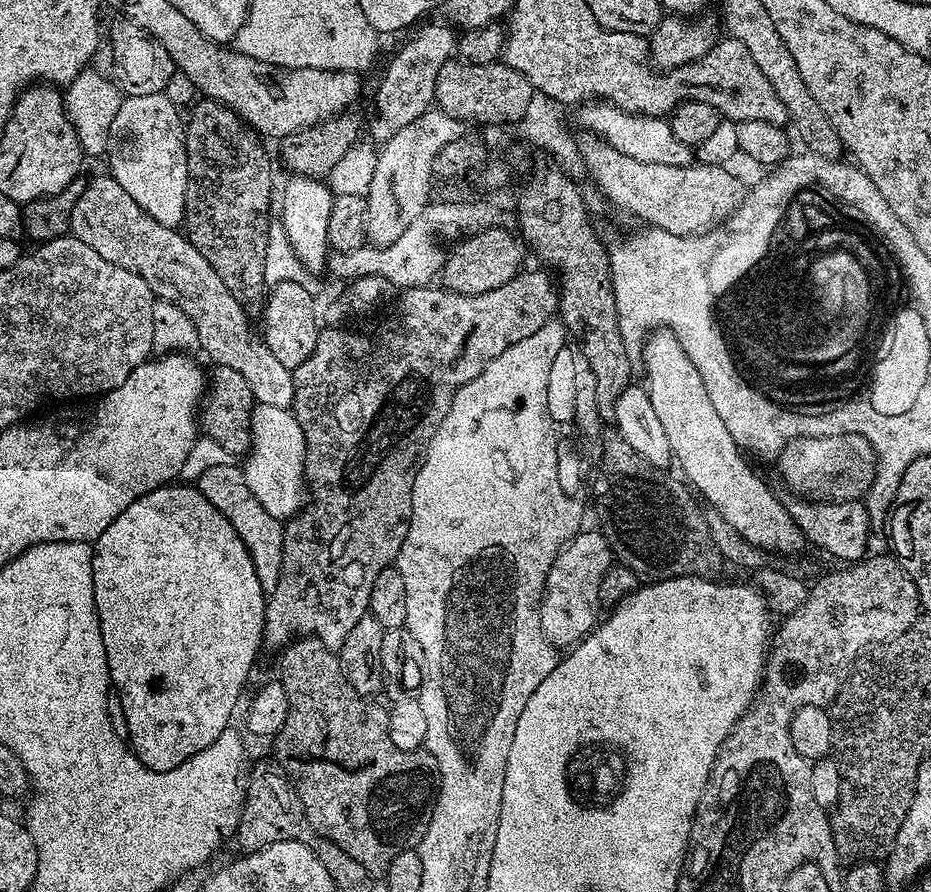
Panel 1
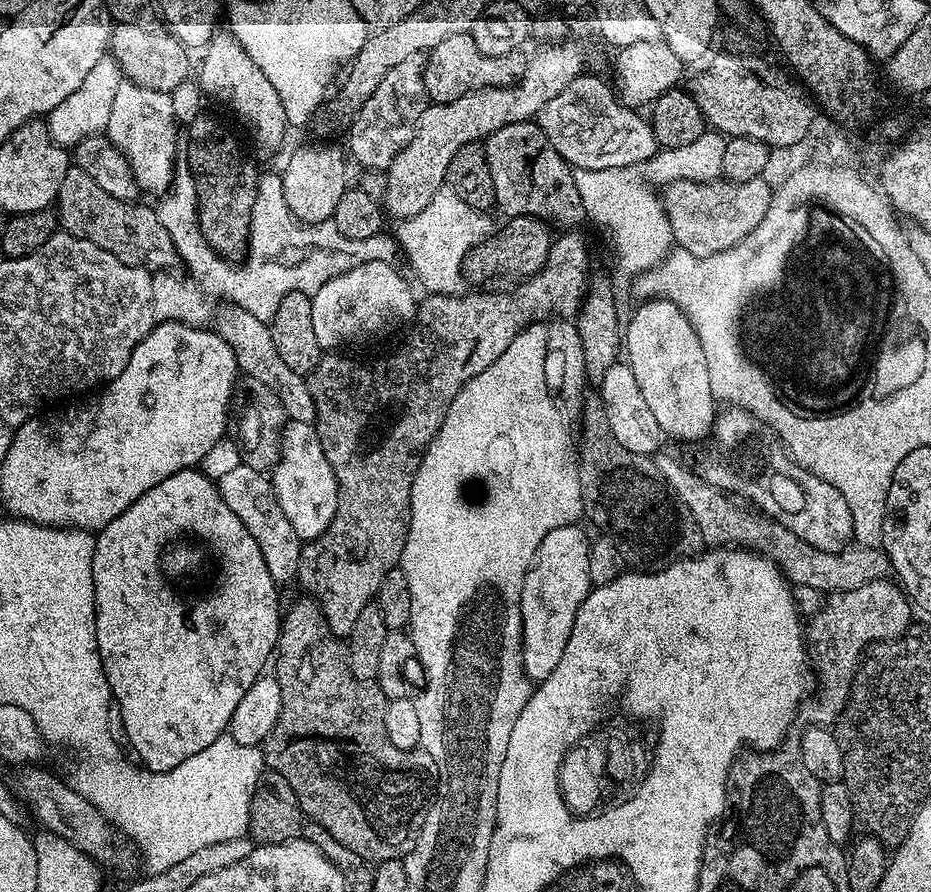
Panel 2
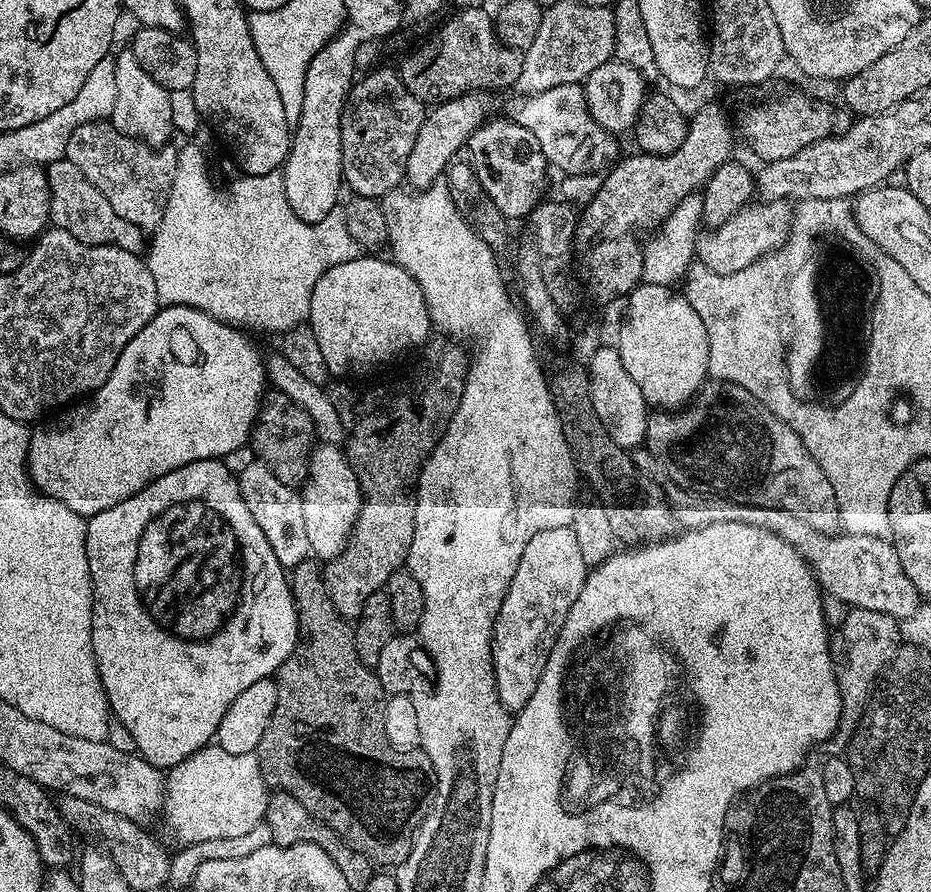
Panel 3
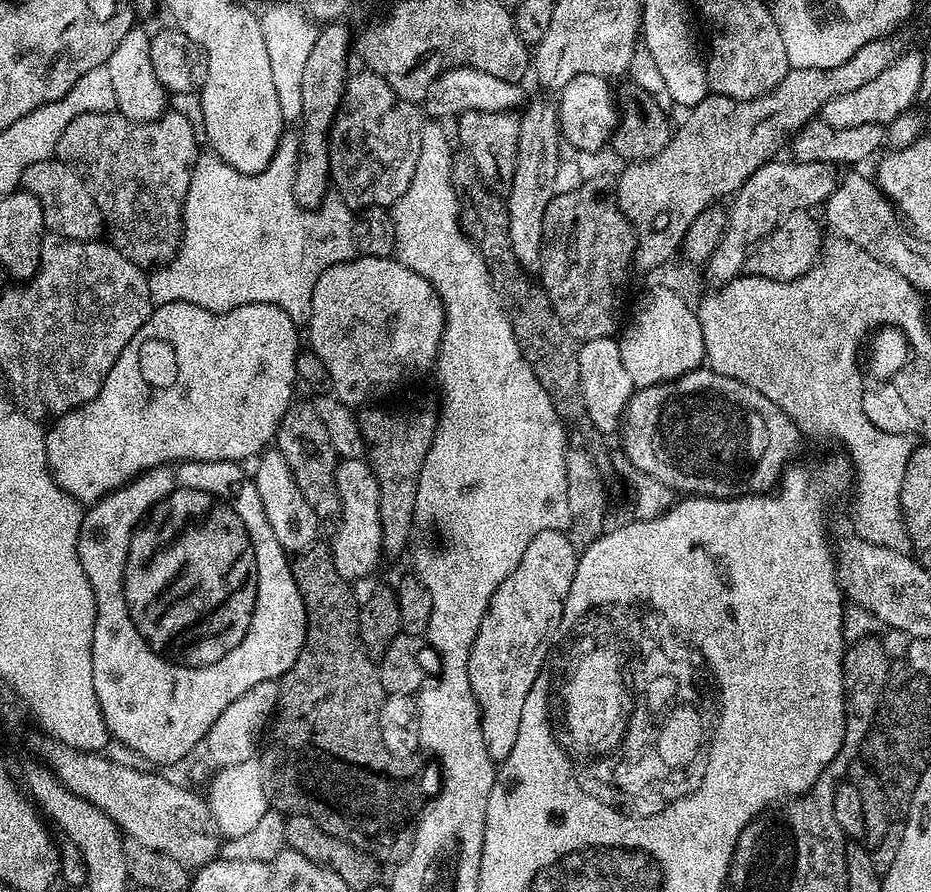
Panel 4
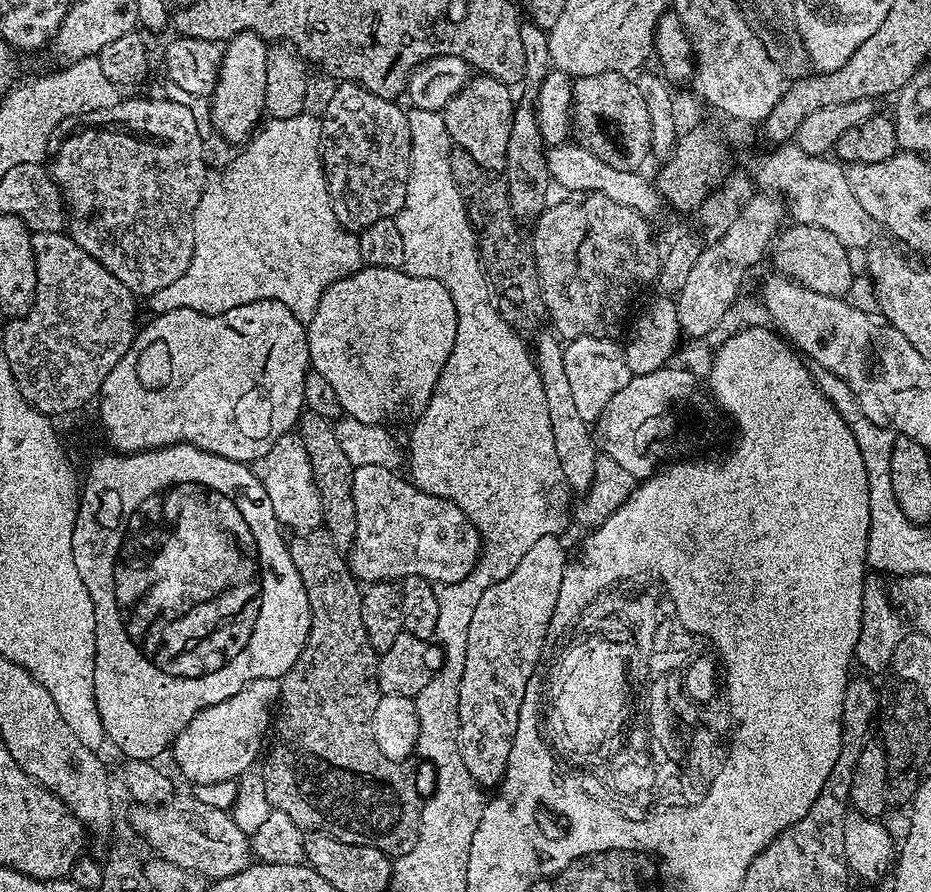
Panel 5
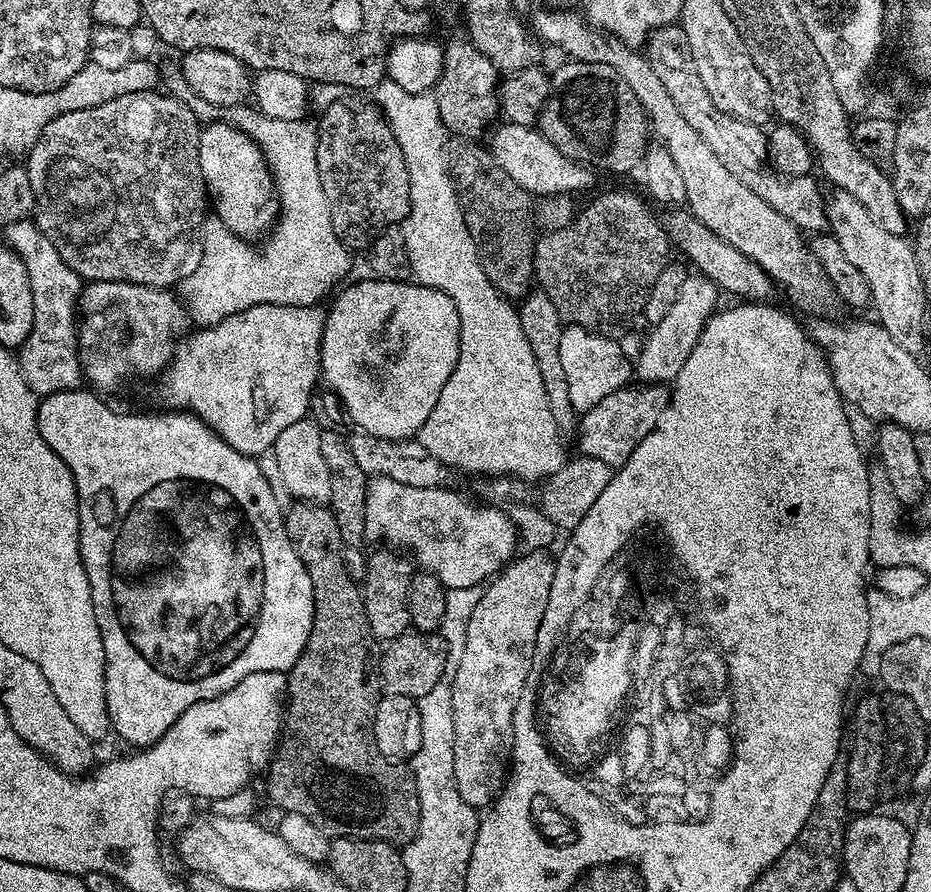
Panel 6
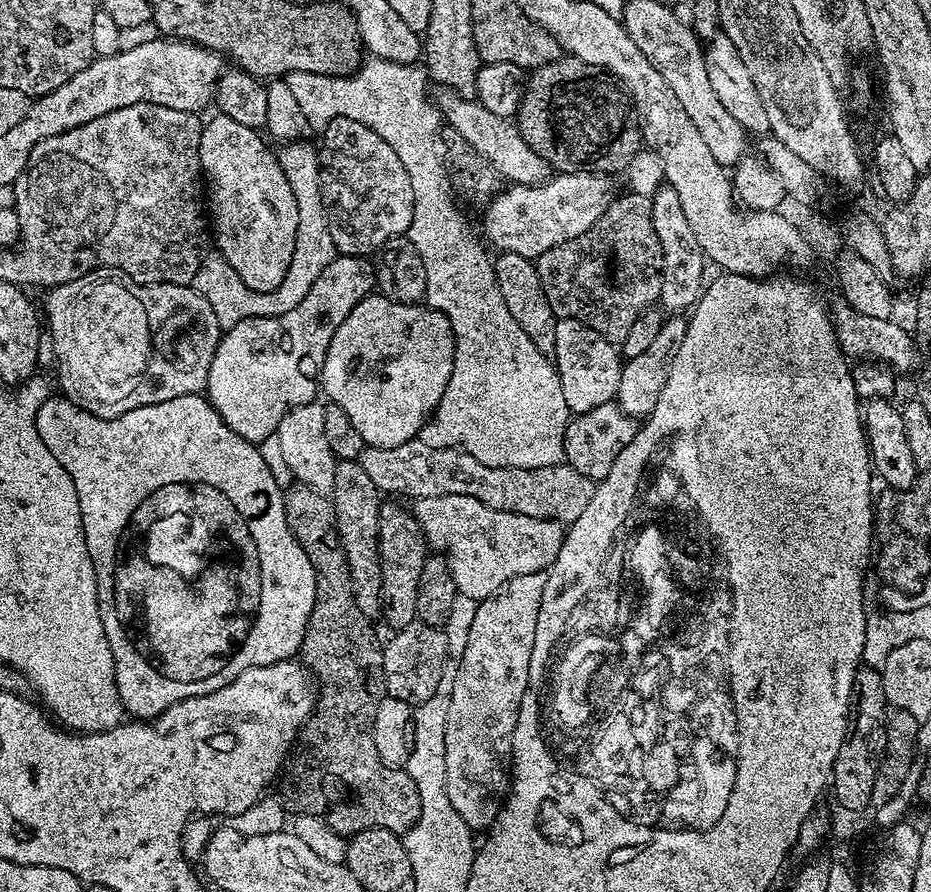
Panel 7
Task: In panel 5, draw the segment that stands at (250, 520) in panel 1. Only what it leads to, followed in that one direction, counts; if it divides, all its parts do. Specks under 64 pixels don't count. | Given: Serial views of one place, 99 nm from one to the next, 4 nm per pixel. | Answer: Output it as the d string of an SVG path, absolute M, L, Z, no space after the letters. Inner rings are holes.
M289 434L278 438L278 442L270 446L264 459L267 465L264 489L270 498L270 506L274 506L274 518L278 518L281 529L292 534L299 534L321 527L324 523L322 498L314 482L310 454L306 454L306 446L300 435Z

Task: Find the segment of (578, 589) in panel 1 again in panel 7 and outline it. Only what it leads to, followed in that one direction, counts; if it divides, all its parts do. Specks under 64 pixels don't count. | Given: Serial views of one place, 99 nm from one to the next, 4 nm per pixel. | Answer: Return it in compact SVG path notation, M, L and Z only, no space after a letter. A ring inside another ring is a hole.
M544 572L534 574L522 574L518 578L510 578L506 586L502 586L490 598L479 601L474 614L474 623L470 626L470 638L466 642L466 650L460 659L460 665L454 678L454 694L450 694L450 711L446 714L446 794L450 798L450 806L458 810L462 822L473 830L491 829L492 823L498 818L500 807L510 791L510 764L512 754L512 739L514 738L514 726L518 722L518 710L522 706L522 698L526 694L528 675L530 674L530 654L534 650L534 630L538 630L538 610L542 606L542 590L546 586Z

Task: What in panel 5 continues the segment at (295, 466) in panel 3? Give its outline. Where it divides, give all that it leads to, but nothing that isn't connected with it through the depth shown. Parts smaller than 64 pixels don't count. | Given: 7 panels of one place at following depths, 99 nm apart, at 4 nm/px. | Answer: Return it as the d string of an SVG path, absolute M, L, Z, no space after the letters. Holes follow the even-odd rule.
M305 411L298 421L298 435L306 446L306 454L310 454L310 466L314 470L314 482L318 486L318 494L322 498L322 527L334 538L334 546L342 550L351 549L358 526L358 510L354 510L352 497L352 470L350 458L338 443L338 434L333 421L322 418L318 414Z

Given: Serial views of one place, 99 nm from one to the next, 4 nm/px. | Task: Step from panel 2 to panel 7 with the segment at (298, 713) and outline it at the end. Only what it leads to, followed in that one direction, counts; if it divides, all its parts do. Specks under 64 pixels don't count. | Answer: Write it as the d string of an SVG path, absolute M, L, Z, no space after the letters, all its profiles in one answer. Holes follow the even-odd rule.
M299 482L293 483L284 492L284 509L286 522L302 550L306 550L306 558L310 558L310 566L314 566L316 575L314 606L310 610L298 660L314 677L318 695L312 714L300 729L298 739L278 777L279 799L289 813L322 818L345 838L375 828L403 834L418 822L420 799L408 771L386 766L386 762L378 758L378 749L374 747L374 714L378 714L378 706L386 695L384 649L382 640L376 637L376 632L372 629L373 621L362 614L362 610L358 610L358 602L354 602L350 566L346 562L346 554L336 529L336 511L325 493Z

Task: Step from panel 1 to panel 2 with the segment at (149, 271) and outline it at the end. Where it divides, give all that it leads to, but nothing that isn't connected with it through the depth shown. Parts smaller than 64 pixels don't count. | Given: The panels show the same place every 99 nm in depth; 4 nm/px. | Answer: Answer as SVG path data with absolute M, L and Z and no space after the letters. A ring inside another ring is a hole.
M69 167L66 178L62 178L60 195L54 205L58 213L58 224L63 231L72 236L82 238L86 242L94 242L94 246L102 246L114 258L126 262L130 266L149 270L168 270L177 263L176 247L160 221L160 213L155 207L147 208L141 202L129 202L114 198L114 194L106 194L94 178L90 178L78 167ZM235 306L224 307L228 308L222 309L221 312L219 309L218 315L215 317L214 330L223 338L226 346L230 346L230 350L234 350L237 369L244 376L258 378L258 382L262 382L262 386L270 386L270 390L274 390L274 394L278 394L278 402L282 402L289 420L315 424L316 403L310 394L307 379L299 376L294 370L290 370L290 366L286 366L286 361L279 356L278 346L274 346L271 327L265 321L254 318L254 314L250 314L248 310Z

